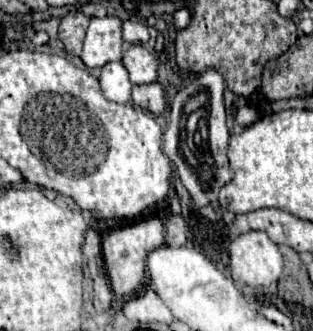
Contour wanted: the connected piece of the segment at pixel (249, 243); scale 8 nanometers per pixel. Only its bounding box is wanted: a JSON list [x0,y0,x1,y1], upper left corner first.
[228,231,282,287]

